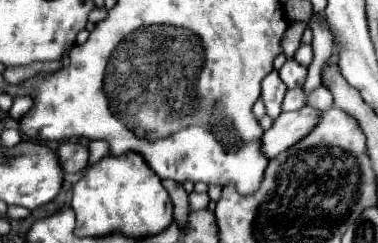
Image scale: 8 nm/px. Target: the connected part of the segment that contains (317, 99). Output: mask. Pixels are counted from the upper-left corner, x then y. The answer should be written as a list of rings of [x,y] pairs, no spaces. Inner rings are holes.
[[[318,85],[316,89],[310,91],[308,95],[308,105],[320,111],[328,111],[332,107],[332,93],[326,85]]]

